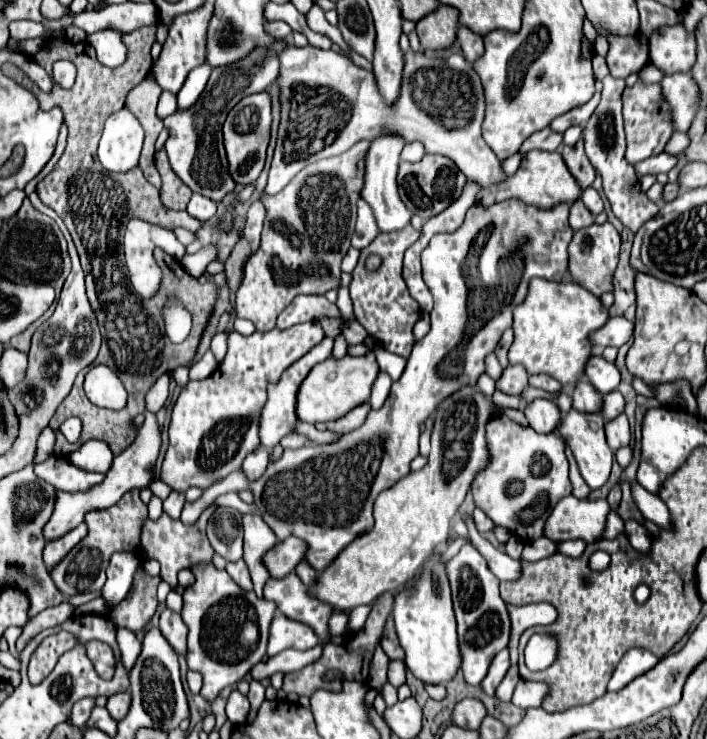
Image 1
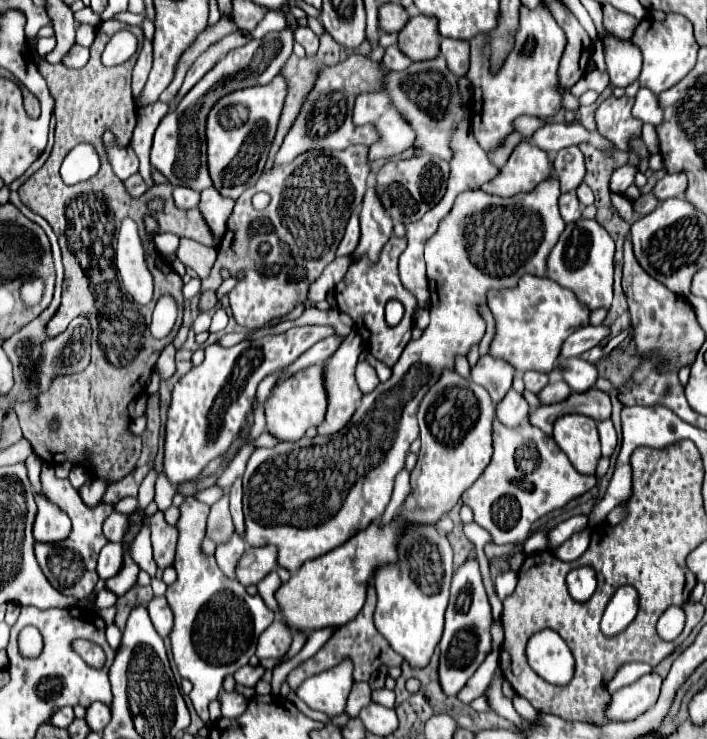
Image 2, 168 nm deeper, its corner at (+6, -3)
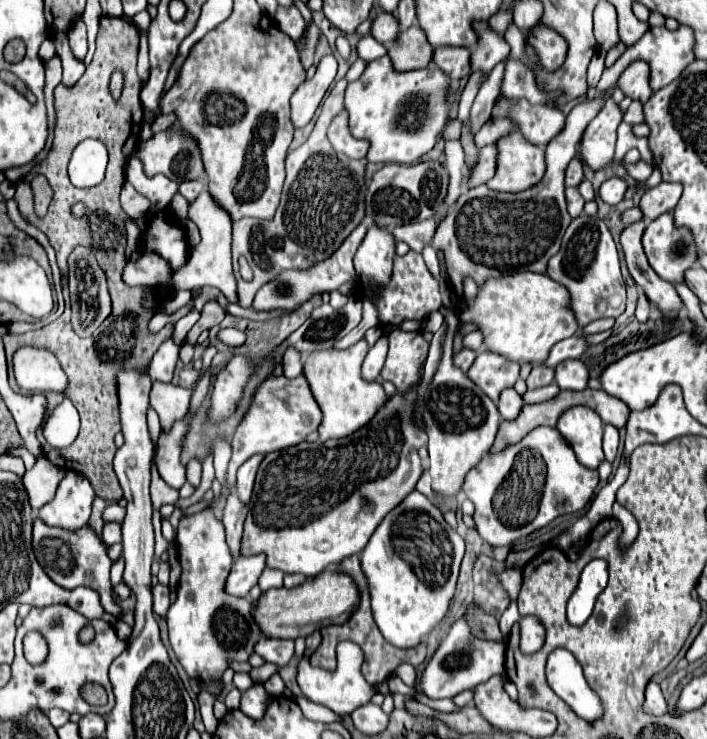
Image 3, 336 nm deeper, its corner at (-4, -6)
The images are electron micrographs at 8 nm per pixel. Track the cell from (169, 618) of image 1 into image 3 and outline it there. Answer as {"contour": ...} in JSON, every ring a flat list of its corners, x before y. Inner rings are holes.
{"contour":[[156,584,152,588,154,592,154,612,162,618,166,618,166,612,170,608,170,588,168,586,162,586,162,584]]}

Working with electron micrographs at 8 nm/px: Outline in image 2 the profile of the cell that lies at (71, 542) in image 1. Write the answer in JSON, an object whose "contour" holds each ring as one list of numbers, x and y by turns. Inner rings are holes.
{"contour":[[34,495,34,497,38,505,38,513,34,519,34,531,32,531,34,539,52,543,52,541,62,541,62,537,68,537,72,529,70,517,58,505,54,505,48,497,44,495]]}

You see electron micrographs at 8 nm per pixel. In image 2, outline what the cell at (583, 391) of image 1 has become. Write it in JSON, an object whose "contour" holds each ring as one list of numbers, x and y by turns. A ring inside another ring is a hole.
{"contour":[[554,381,554,383,548,383,540,393,538,393,538,399,540,403,556,403,556,401,564,401,564,397,568,397,570,389,568,385,564,385,564,381]]}

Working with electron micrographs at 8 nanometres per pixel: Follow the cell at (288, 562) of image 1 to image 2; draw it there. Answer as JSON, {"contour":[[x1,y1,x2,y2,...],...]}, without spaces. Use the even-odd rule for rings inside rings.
{"contour":[[252,547,246,549,242,559,236,565,236,579,244,587,256,585,264,575,268,575,276,567,276,549,268,547]]}

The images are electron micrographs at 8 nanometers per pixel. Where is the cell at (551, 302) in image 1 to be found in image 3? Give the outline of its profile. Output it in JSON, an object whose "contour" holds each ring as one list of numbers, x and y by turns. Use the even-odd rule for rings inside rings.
{"contour":[[520,272,488,280,480,288,476,300,462,306,460,320,480,326,486,350,518,364,544,364,550,348,558,340,570,338,580,330,570,308,570,292,546,274,536,272]]}

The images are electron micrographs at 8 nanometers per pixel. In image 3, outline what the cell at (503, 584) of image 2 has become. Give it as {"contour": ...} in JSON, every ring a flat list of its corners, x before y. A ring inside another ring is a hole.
{"contour":[[511,602,499,619,500,629,505,638,509,635,513,624,518,620,519,616,520,614,518,612,517,603]]}

